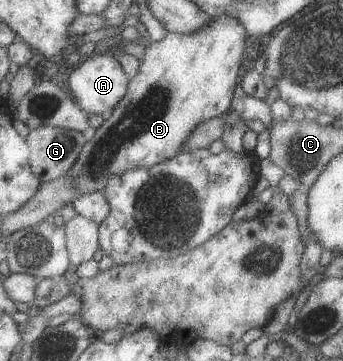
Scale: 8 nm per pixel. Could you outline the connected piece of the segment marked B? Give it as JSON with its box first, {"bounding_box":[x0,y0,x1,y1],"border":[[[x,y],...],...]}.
{"bounding_box":[69,16,250,194],"border":[[[228,16],[214,18],[204,29],[193,34],[169,32],[162,41],[145,44],[145,55],[138,75],[129,81],[127,95],[115,107],[111,116],[89,134],[87,144],[69,171],[69,179],[82,194],[103,192],[112,178],[136,168],[151,168],[153,165],[172,159],[182,152],[184,145],[206,120],[226,114],[233,107],[238,87],[238,71],[246,51],[246,38],[250,36],[243,23]]]}

